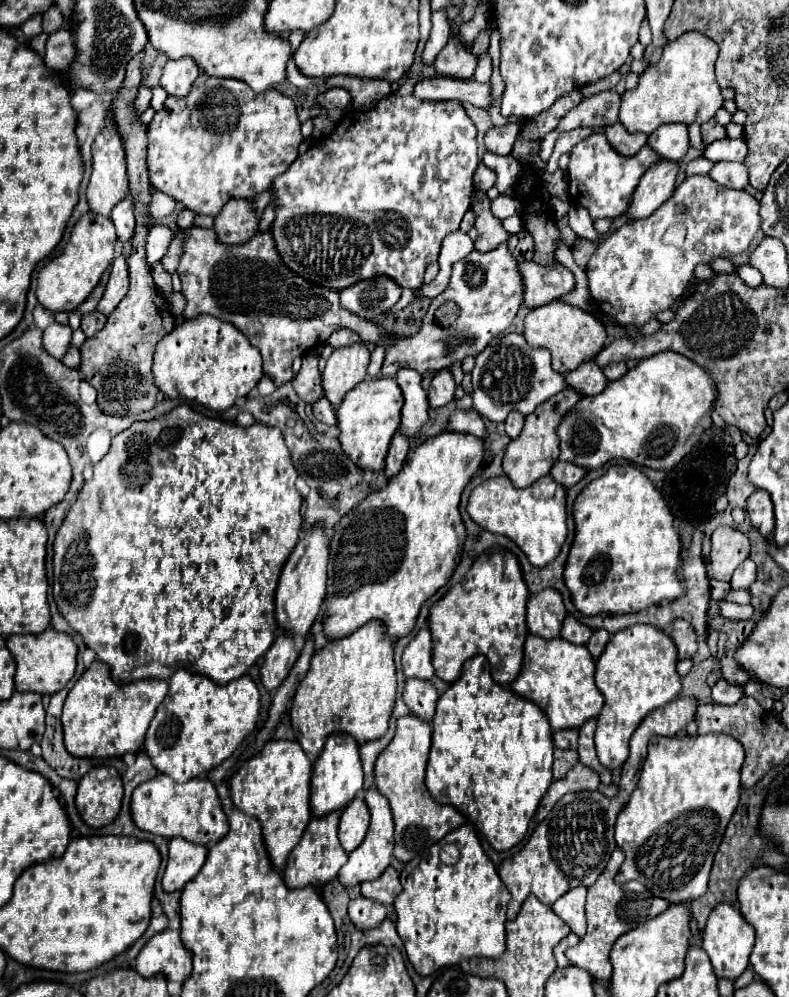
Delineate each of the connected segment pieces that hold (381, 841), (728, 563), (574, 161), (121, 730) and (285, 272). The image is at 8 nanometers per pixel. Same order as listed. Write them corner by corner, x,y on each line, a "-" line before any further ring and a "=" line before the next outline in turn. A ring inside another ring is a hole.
368,789
364,793
364,799
366,799
366,805
370,809
370,815
372,815
372,821
370,821
370,829
362,841
360,847
356,847
352,853
350,853
350,859
348,863
340,869
338,877
340,881
346,885
346,887
352,887
352,885
360,885
364,881
370,881
370,879
378,879
384,869
390,865
392,861
392,849
394,849
394,821
392,821
392,813
390,813
390,807
388,807
388,801
382,799
382,795
376,791
376,789
=
722,525
714,531
712,549
706,559
706,573
708,579
730,581
736,567
748,557
750,541
748,537
728,525
=
594,131
588,139
580,141
570,151
568,161
568,193
570,197
580,203
584,209
588,209
590,217
602,219
602,217
620,217
628,211
632,193
638,187
640,177
658,161
660,157
650,147
642,147
638,155
634,157
622,157
612,149
606,135
602,131
=
94,661
70,689
64,703
62,725
68,753
74,757
106,759
140,751
148,725
166,693
168,683
160,679
140,679
128,685
116,685
110,679
108,665
=
200,227
184,229
182,239
178,275
186,299
184,317
196,319
198,315
214,315
240,329
260,351
264,375
268,375
276,387
292,381
294,357
324,345
332,331
352,329
364,341
380,341
388,333
380,325
368,323
342,309
336,291
312,285
284,267
276,255
270,231
254,235
242,245
222,245
216,241
214,229

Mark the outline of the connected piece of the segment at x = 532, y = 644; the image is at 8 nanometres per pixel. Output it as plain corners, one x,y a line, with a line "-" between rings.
528,635
522,671
512,683
512,691
536,703
548,715
552,731
578,729
588,719
598,717
604,705
604,697
594,683
594,667
596,663
584,645
574,645
560,637
542,639
538,635

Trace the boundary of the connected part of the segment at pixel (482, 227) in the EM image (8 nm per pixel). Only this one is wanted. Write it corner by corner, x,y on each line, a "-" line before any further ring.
478,191
472,201
472,211
476,213
476,229
478,229
478,239
474,241
474,247
482,253
496,249
498,245
506,243
510,235
502,227
502,221
496,219
490,211
490,199
486,193

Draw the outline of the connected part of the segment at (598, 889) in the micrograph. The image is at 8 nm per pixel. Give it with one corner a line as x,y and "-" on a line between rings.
616,849
612,853
612,859
608,861
606,869
602,871
602,875
596,879
596,883
592,887
588,887
588,901
586,901
586,917
588,917
588,931
586,935
580,939
580,943
576,947
568,947
566,957
572,965
584,967
592,973
594,979
600,981
610,981
610,973
612,973
612,965
610,965
610,949
614,945
614,941
624,935
630,929
636,929
638,925
646,923
648,919
660,915
664,909
668,909
668,901
654,897
642,883
636,881
628,881
624,885
618,885
614,881
620,865
624,861
624,851

